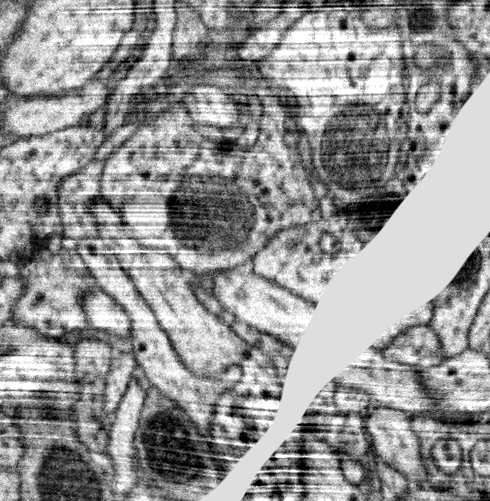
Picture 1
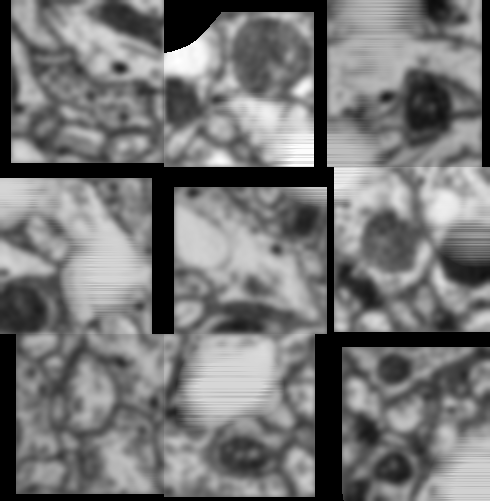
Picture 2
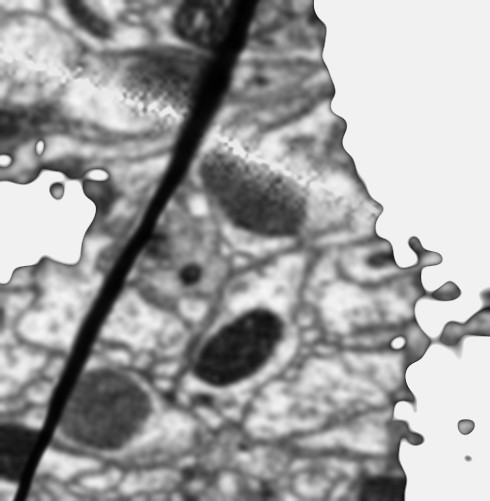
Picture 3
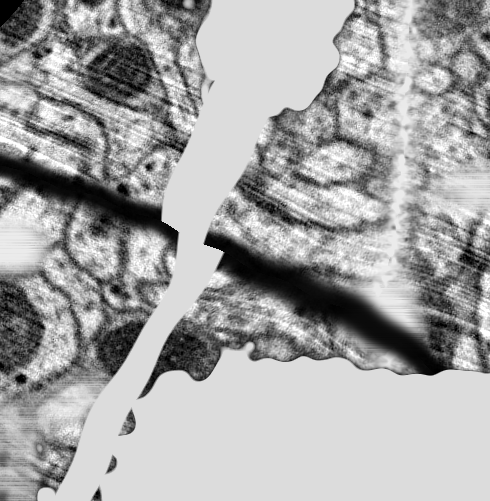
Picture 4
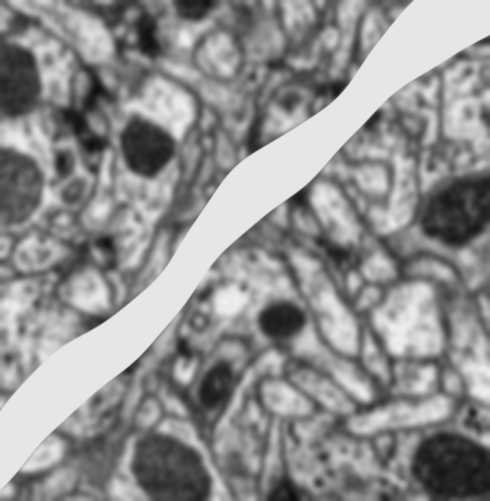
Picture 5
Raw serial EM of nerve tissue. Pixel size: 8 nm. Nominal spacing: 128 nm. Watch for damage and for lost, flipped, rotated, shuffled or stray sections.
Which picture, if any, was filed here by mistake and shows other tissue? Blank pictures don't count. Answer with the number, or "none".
3

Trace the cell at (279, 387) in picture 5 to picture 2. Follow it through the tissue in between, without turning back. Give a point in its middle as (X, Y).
(25, 13)

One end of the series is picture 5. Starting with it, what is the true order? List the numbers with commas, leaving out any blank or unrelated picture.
5, 2, 1, 4

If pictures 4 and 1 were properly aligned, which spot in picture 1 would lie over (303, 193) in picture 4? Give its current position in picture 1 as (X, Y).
(120, 297)

